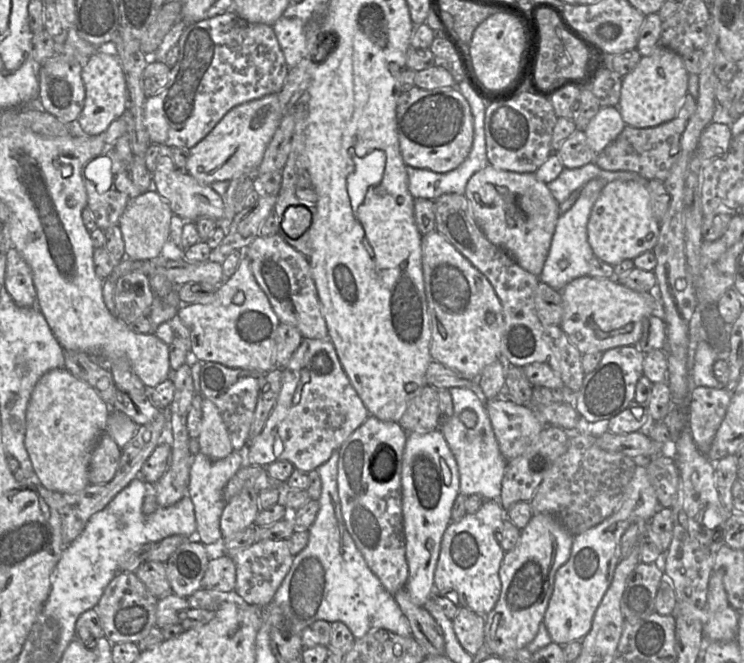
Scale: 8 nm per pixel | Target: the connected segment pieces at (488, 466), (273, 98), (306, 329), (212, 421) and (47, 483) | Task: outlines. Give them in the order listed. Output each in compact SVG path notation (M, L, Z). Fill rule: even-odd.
M452 387L449 392L452 397L454 412L447 421L440 424L439 429L457 462L460 493L466 496L477 494L485 500L498 500L508 462L500 452L486 409L486 400L480 395L480 389L478 393L478 391L467 387ZM464 410L472 410L477 415L477 422L474 427L467 428L461 421L460 415Z
M278 93L232 108L205 138L190 148L185 171L205 185L231 181L242 174L254 179L258 176L258 167L282 117Z
M280 233L268 237L258 236L242 250L244 256L249 259L251 271L279 321L296 327L303 338L328 339L328 330L308 258L289 245Z
M206 398L202 399L201 406L201 430L197 439L199 452L212 460L226 458L234 449L220 412L215 404Z
M65 368L45 373L36 383L26 411L25 447L32 463L35 477L47 490L75 494L89 485L88 470L93 450L103 433L110 406L86 382L73 376Z

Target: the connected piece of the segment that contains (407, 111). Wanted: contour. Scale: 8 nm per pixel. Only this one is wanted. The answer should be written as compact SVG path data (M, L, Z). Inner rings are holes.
M414 86L403 91L397 102L396 124L401 156L408 166L446 173L457 168L472 148L473 115L456 86L432 90Z

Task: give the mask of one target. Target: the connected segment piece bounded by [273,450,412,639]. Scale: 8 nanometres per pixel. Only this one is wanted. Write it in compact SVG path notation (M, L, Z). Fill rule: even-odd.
M335 450L329 460L316 469L322 484L319 511L308 529L306 547L294 557L273 601L299 631L317 620L324 620L329 623L343 622L355 639L363 637L372 628L383 628L403 637L412 636L408 619L394 596L386 591L370 570L346 529L338 494L338 460L339 450Z

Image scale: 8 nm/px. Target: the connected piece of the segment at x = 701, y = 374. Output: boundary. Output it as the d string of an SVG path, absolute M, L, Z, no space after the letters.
M701 340L697 344L692 369L692 382L694 386L724 387L716 380L713 374L713 365L719 357L719 351L707 340Z

